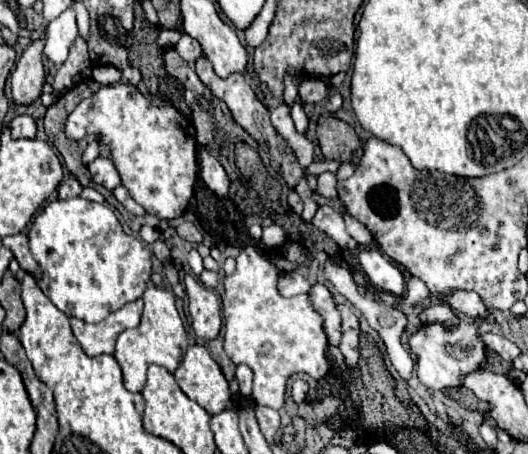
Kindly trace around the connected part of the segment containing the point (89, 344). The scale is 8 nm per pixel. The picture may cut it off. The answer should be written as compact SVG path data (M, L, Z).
M136 300L112 312L106 320L98 324L88 324L78 318L70 318L70 324L84 354L98 356L98 354L112 354L116 338L124 330L136 328L140 324L140 316L142 316L142 300Z

